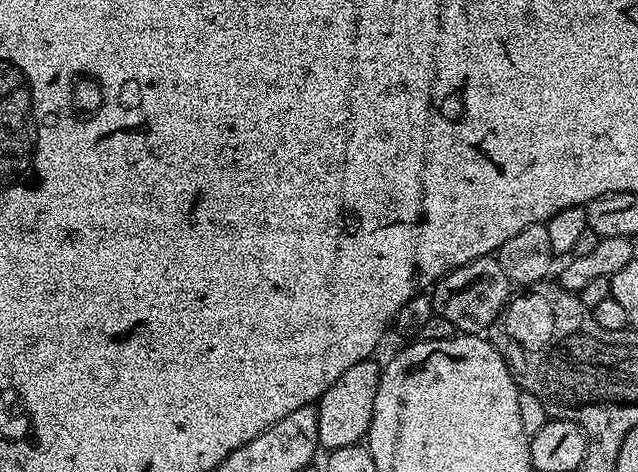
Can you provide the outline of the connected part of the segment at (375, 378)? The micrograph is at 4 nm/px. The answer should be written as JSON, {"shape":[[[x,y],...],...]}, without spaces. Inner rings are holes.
{"shape":[[[369,357],[352,364],[352,368],[348,368],[348,372],[344,372],[344,376],[340,376],[340,380],[336,380],[336,384],[332,384],[332,388],[318,399],[318,444],[323,451],[359,445],[369,435],[383,372],[383,367],[374,361]]]}

